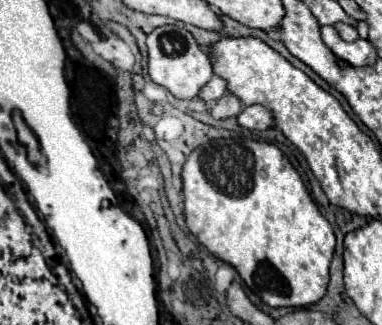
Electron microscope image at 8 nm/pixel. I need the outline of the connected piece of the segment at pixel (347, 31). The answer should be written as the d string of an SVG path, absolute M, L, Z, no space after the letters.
M337 22L333 28L339 32L339 36L341 36L345 42L355 42L355 40L359 38L357 30L355 30L351 24L345 24L345 22Z

